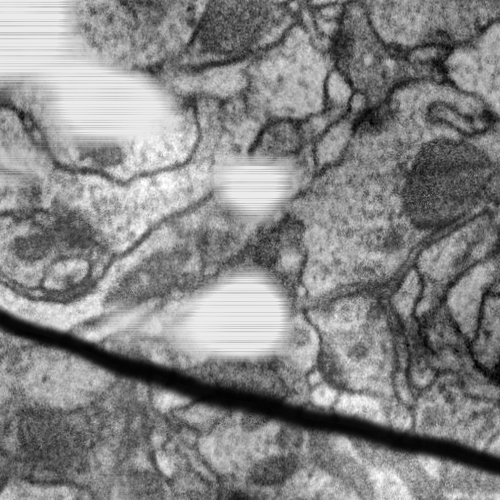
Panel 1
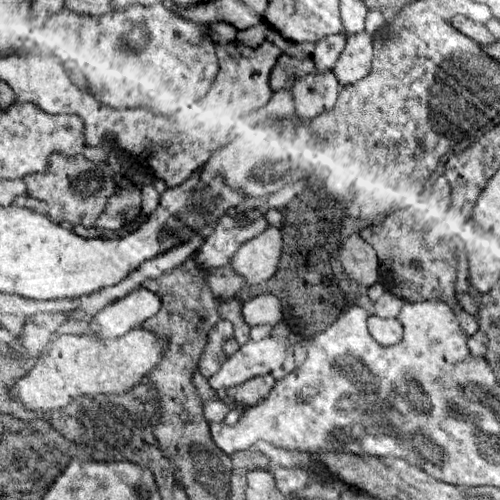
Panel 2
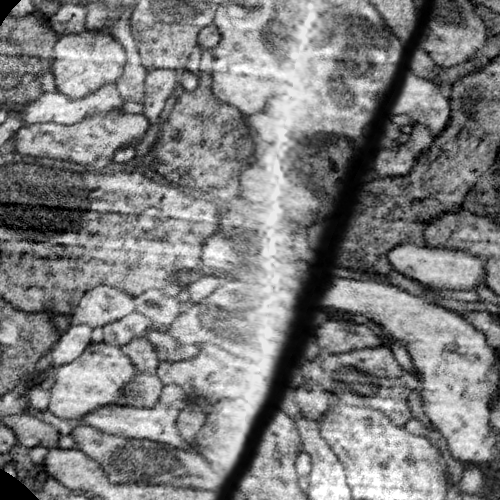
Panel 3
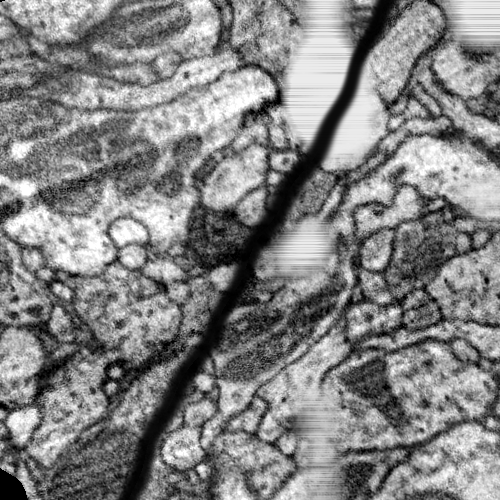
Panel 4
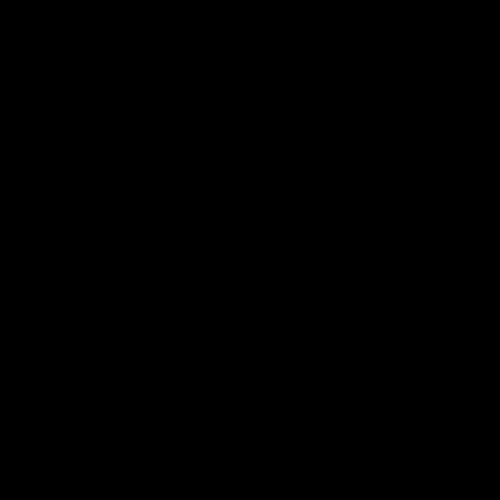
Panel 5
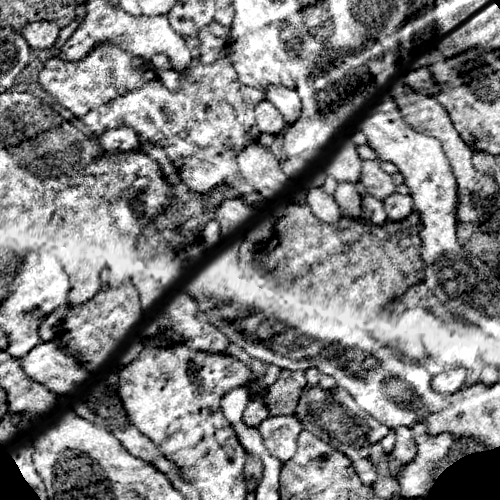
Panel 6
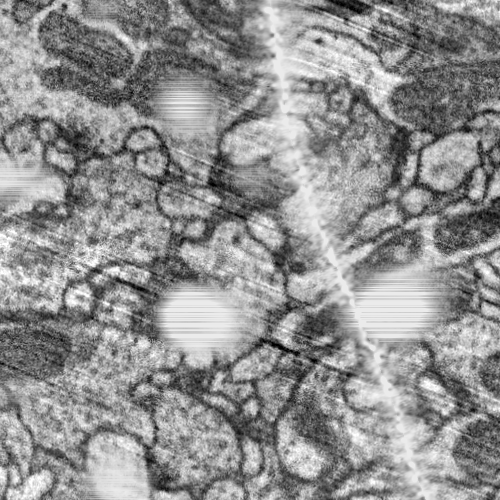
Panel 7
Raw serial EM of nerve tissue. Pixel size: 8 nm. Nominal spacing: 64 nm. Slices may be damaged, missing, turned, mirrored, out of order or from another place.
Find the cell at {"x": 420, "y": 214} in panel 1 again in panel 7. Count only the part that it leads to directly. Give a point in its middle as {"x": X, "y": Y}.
{"x": 67, "y": 376}

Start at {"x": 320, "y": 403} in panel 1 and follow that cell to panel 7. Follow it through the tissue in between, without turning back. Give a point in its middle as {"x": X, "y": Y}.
{"x": 152, "y": 163}

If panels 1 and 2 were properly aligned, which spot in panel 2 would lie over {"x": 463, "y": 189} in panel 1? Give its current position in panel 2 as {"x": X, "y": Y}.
{"x": 485, "y": 98}

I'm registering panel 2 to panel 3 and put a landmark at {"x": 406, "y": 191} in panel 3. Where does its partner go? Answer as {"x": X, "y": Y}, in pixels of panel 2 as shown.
{"x": 183, "y": 355}

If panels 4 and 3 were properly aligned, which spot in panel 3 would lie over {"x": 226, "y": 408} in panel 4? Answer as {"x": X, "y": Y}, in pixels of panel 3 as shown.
{"x": 172, "y": 326}

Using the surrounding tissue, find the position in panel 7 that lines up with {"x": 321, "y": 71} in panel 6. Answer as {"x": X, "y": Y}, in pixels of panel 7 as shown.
{"x": 152, "y": 92}

